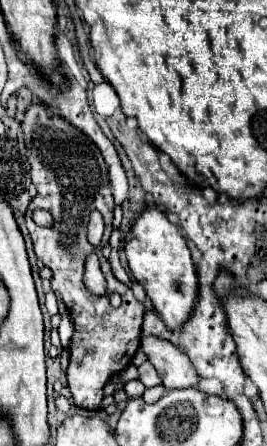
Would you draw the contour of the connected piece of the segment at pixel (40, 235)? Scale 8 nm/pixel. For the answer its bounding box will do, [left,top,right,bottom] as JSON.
[22,102,146,410]

